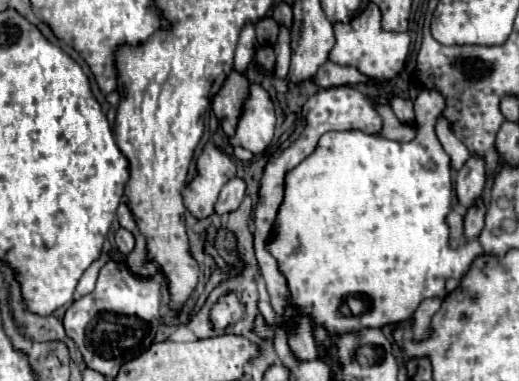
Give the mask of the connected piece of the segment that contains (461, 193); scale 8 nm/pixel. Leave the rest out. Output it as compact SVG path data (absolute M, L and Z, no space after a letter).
M470 156L462 170L456 176L456 196L460 204L466 208L474 204L474 200L482 194L482 188L486 184L486 164L480 156Z

